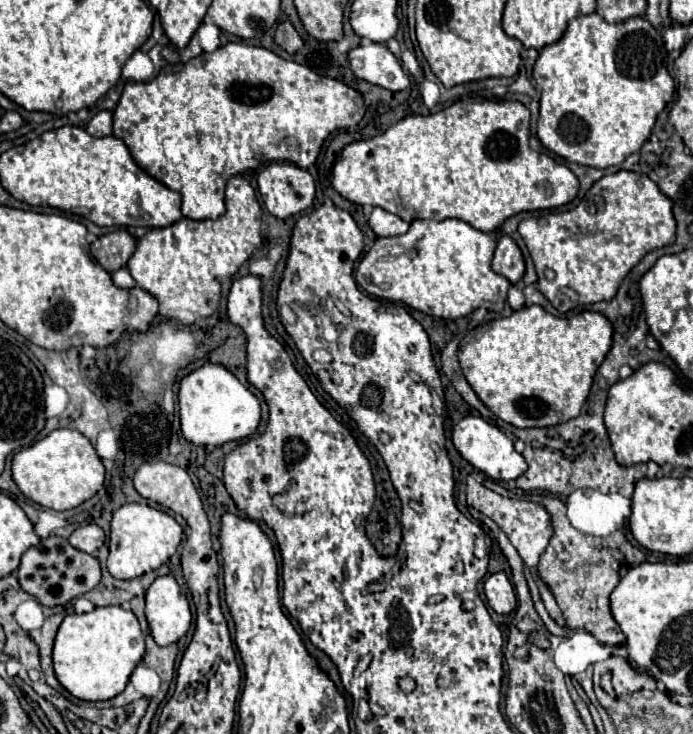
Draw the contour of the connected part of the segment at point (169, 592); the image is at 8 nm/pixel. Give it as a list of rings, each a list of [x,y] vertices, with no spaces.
[[[160,576],[146,592],[146,620],[158,646],[176,644],[190,628],[190,604],[174,576]]]

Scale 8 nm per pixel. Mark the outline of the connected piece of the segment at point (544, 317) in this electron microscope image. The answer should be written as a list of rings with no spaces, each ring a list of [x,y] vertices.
[[[528,306],[516,310],[508,318],[490,320],[476,326],[460,342],[458,360],[468,384],[492,414],[516,428],[546,428],[578,416],[592,388],[594,374],[610,350],[610,344],[610,322],[598,312],[586,310],[558,318],[546,312],[542,306]]]

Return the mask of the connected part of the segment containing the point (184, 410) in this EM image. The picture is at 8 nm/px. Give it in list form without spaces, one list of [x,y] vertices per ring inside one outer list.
[[[204,364],[180,382],[180,424],[182,434],[196,446],[222,446],[230,440],[246,438],[256,432],[260,422],[260,402],[240,380],[222,364]]]

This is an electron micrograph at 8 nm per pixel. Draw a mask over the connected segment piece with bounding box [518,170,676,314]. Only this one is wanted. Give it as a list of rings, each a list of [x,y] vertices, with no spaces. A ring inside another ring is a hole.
[[[620,170],[594,182],[574,210],[522,220],[518,232],[534,260],[538,290],[566,314],[580,304],[614,298],[624,276],[648,252],[674,242],[676,222],[672,202],[648,176]]]

